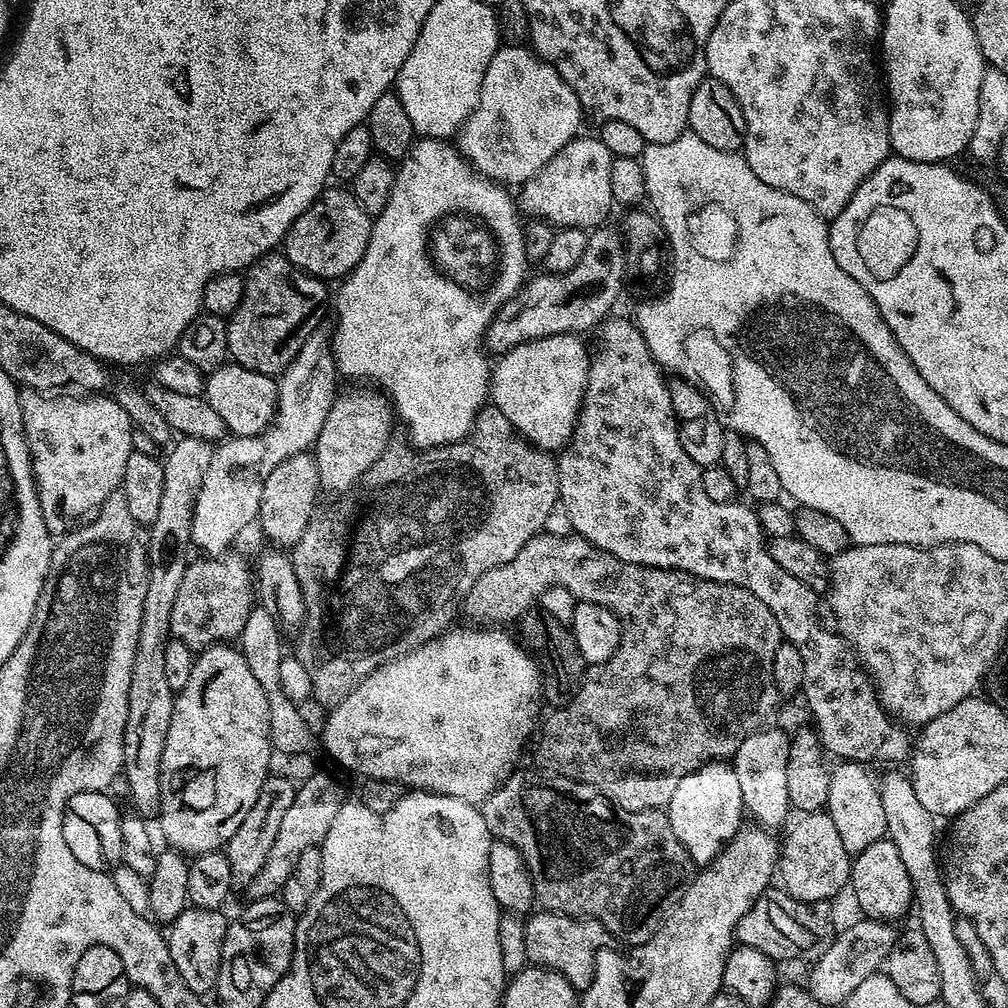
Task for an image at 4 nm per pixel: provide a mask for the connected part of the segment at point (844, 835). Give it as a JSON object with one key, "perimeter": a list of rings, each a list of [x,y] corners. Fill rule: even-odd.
{"perimeter":[[[840,762],[830,772],[830,794],[827,814],[833,819],[835,829],[846,850],[851,854],[866,850],[870,842],[885,839],[887,824],[877,781],[863,763]]]}

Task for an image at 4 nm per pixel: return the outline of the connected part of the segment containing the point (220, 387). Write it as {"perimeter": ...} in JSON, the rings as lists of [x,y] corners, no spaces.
{"perimeter":[[[224,362],[213,367],[212,373],[207,373],[202,393],[210,406],[214,406],[218,418],[222,418],[225,429],[232,436],[259,436],[269,424],[272,423],[276,415],[276,389],[277,381],[266,374],[258,374],[254,370],[246,370],[241,364],[235,362]]]}

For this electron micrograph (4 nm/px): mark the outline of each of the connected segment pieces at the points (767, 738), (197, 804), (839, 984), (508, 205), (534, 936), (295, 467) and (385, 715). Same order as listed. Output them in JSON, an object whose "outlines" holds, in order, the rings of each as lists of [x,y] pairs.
{"outlines":[[[[761,727],[759,732],[752,732],[738,746],[734,757],[734,768],[738,774],[738,787],[742,789],[744,807],[757,825],[769,830],[776,830],[783,825],[790,813],[786,794],[786,758],[788,757],[789,733],[771,732],[771,727]]],[[[217,642],[201,651],[196,656],[194,670],[190,670],[190,682],[182,691],[175,693],[173,702],[173,716],[170,718],[170,726],[166,735],[165,749],[161,758],[161,798],[158,807],[158,817],[160,816],[160,832],[169,840],[168,844],[181,854],[187,854],[189,857],[201,856],[207,852],[219,852],[227,845],[230,838],[234,838],[234,830],[242,826],[242,821],[246,819],[246,814],[258,802],[258,794],[262,790],[262,782],[270,775],[268,768],[272,764],[274,749],[270,738],[270,719],[267,709],[267,694],[262,686],[258,684],[254,675],[251,674],[249,666],[246,664],[246,658],[239,647],[233,646],[228,642]]],[[[860,918],[857,924],[835,933],[826,951],[811,965],[806,987],[821,1006],[828,1004],[847,1005],[850,994],[866,982],[866,978],[877,975],[887,965],[888,955],[894,946],[898,932],[891,923],[883,920]]],[[[417,139],[407,156],[399,161],[395,174],[394,186],[390,190],[390,202],[386,202],[384,209],[374,217],[370,242],[358,266],[339,281],[340,289],[334,292],[337,312],[336,333],[333,334],[332,340],[330,336],[330,347],[334,353],[334,367],[341,377],[349,376],[352,382],[367,382],[369,385],[378,386],[379,391],[390,397],[399,423],[401,420],[402,423],[408,424],[408,432],[413,440],[411,443],[415,447],[440,449],[444,444],[457,444],[471,432],[476,416],[489,399],[492,369],[490,360],[488,362],[489,353],[486,351],[488,327],[496,317],[496,311],[510,298],[514,298],[514,294],[520,291],[529,279],[530,261],[524,241],[526,224],[513,193],[511,196],[508,193],[511,191],[505,185],[498,184],[490,177],[476,171],[460,153],[459,147],[447,139]]],[[[536,910],[524,920],[524,929],[529,965],[551,968],[577,990],[586,989],[594,982],[596,956],[610,940],[609,932],[598,921]]],[[[299,452],[284,459],[274,468],[262,488],[259,514],[257,516],[263,532],[271,539],[273,545],[280,548],[291,548],[305,532],[309,518],[316,510],[316,498],[320,495],[320,479],[315,455]]],[[[456,627],[440,632],[435,640],[418,646],[413,653],[397,655],[396,660],[385,659],[327,713],[324,748],[330,759],[357,772],[360,778],[397,780],[409,789],[462,798],[462,802],[473,806],[480,806],[492,791],[517,771],[519,764],[516,763],[528,739],[529,744],[533,739],[541,719],[542,684],[540,688],[537,661],[513,633],[512,637],[503,632],[506,631],[503,627]]]]}

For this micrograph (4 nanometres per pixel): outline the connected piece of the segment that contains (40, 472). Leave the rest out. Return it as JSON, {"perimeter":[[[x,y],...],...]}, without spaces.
{"perimeter":[[[113,398],[109,403],[100,404],[101,416],[78,416],[74,411],[62,410],[58,404],[49,405],[48,403],[41,404],[39,401],[27,403],[24,405],[24,424],[27,431],[26,442],[28,443],[28,453],[32,455],[32,474],[36,478],[36,493],[40,499],[42,506],[42,514],[49,532],[53,534],[63,534],[71,532],[73,528],[80,527],[81,524],[92,519],[100,508],[106,502],[106,498],[112,492],[117,491],[124,483],[124,475],[126,474],[126,458],[130,458],[130,454],[134,450],[132,444],[132,432],[134,433],[134,425],[132,417],[126,414],[126,410],[122,410],[122,406]]]}

